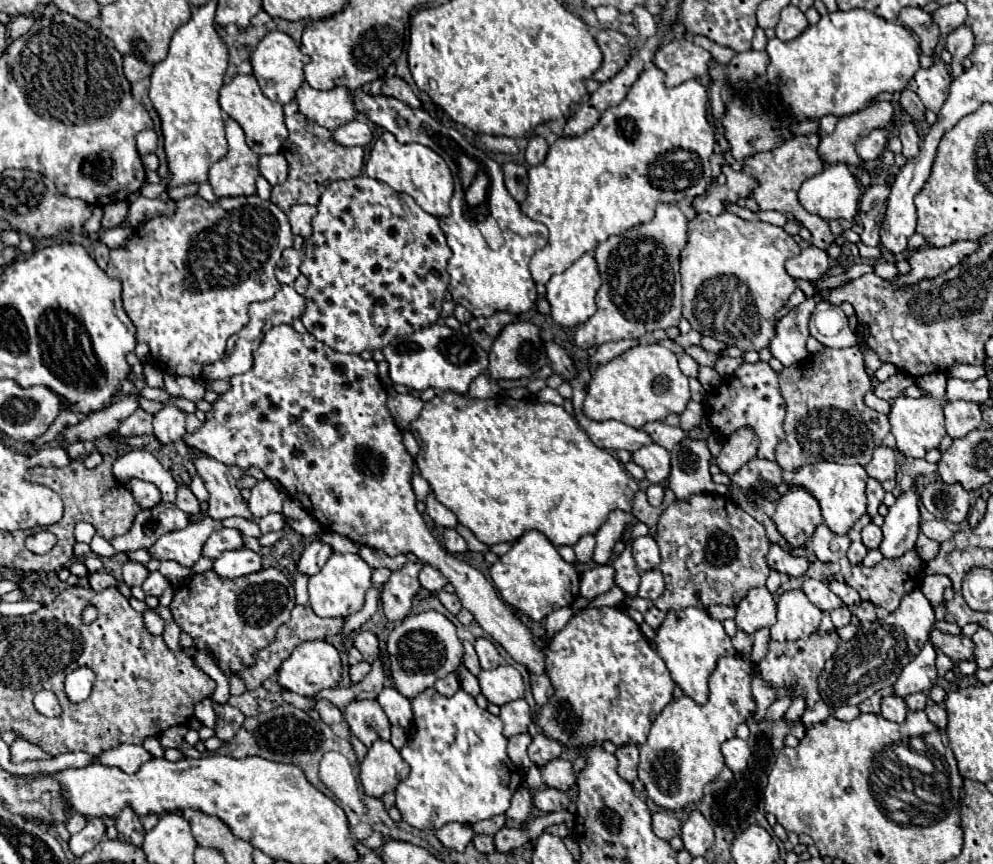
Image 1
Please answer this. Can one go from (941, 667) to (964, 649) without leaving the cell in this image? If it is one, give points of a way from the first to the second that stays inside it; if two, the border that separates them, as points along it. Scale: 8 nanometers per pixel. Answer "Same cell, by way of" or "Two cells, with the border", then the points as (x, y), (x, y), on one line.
Two cells, with the border (937, 650), (940, 650), (942, 651), (942, 653), (948, 655), (948, 657), (950, 657), (950, 659), (952, 659), (952, 661), (955, 664)

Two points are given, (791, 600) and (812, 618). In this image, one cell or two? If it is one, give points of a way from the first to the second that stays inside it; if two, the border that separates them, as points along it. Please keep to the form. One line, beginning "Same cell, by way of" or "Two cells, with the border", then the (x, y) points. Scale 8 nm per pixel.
Same cell, by way of (805, 606)

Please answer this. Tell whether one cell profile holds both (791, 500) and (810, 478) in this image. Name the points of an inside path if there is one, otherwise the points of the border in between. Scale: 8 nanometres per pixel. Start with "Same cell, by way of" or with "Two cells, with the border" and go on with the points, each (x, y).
Two cells, with the border (786, 488), (798, 486), (807, 489), (816, 498), (816, 501), (818, 501), (818, 505), (820, 506), (820, 511), (822, 514), (823, 524)

